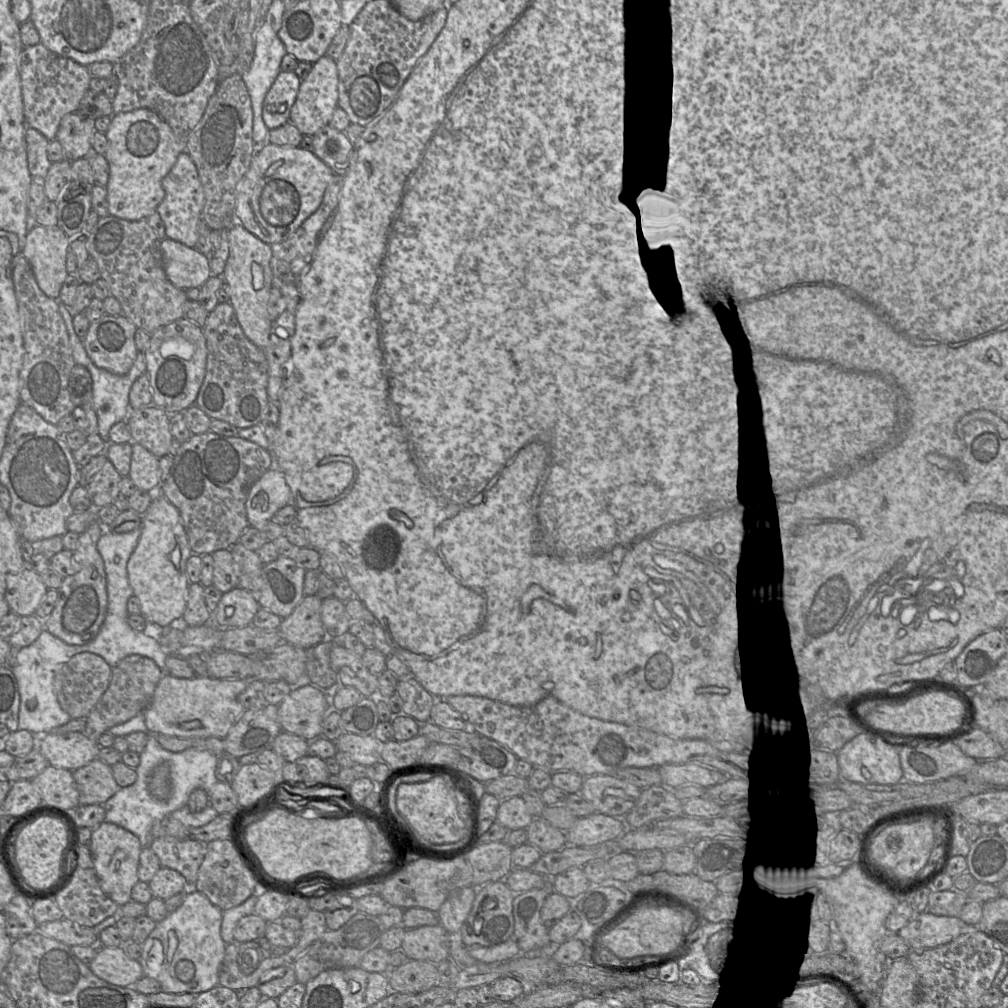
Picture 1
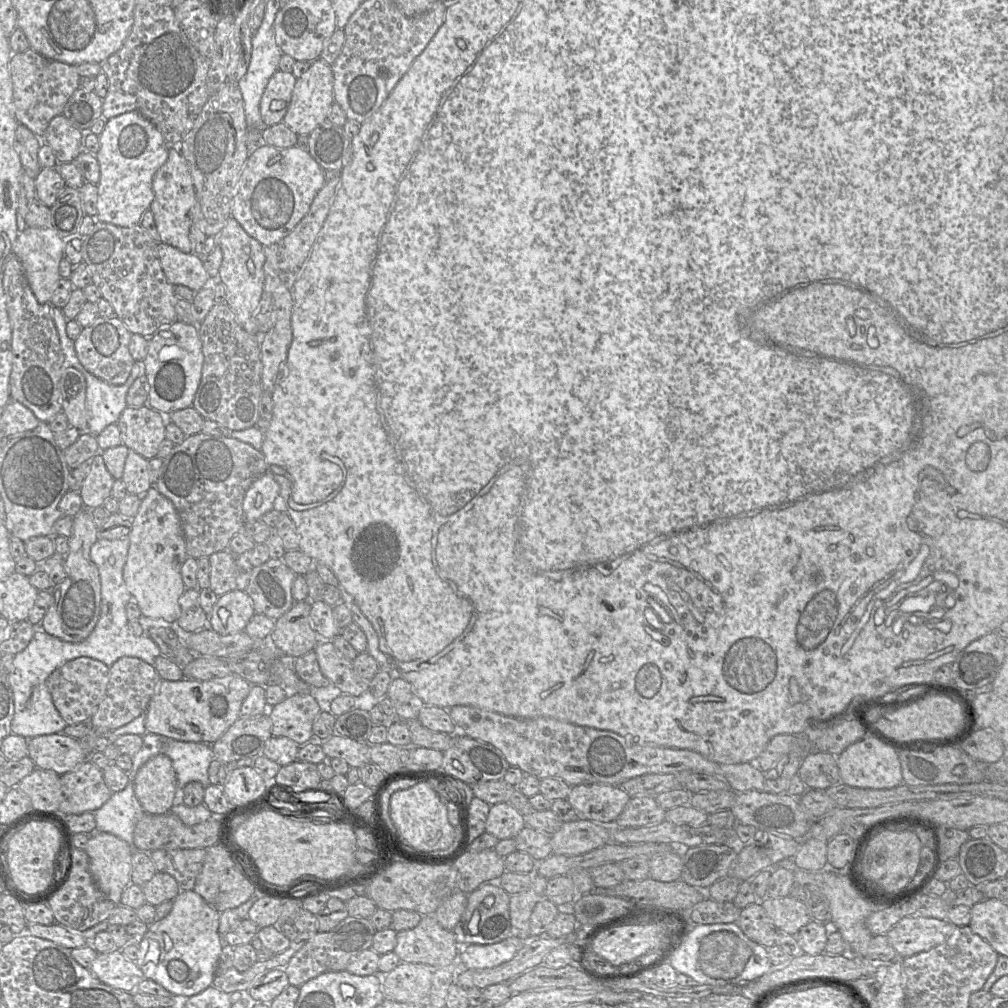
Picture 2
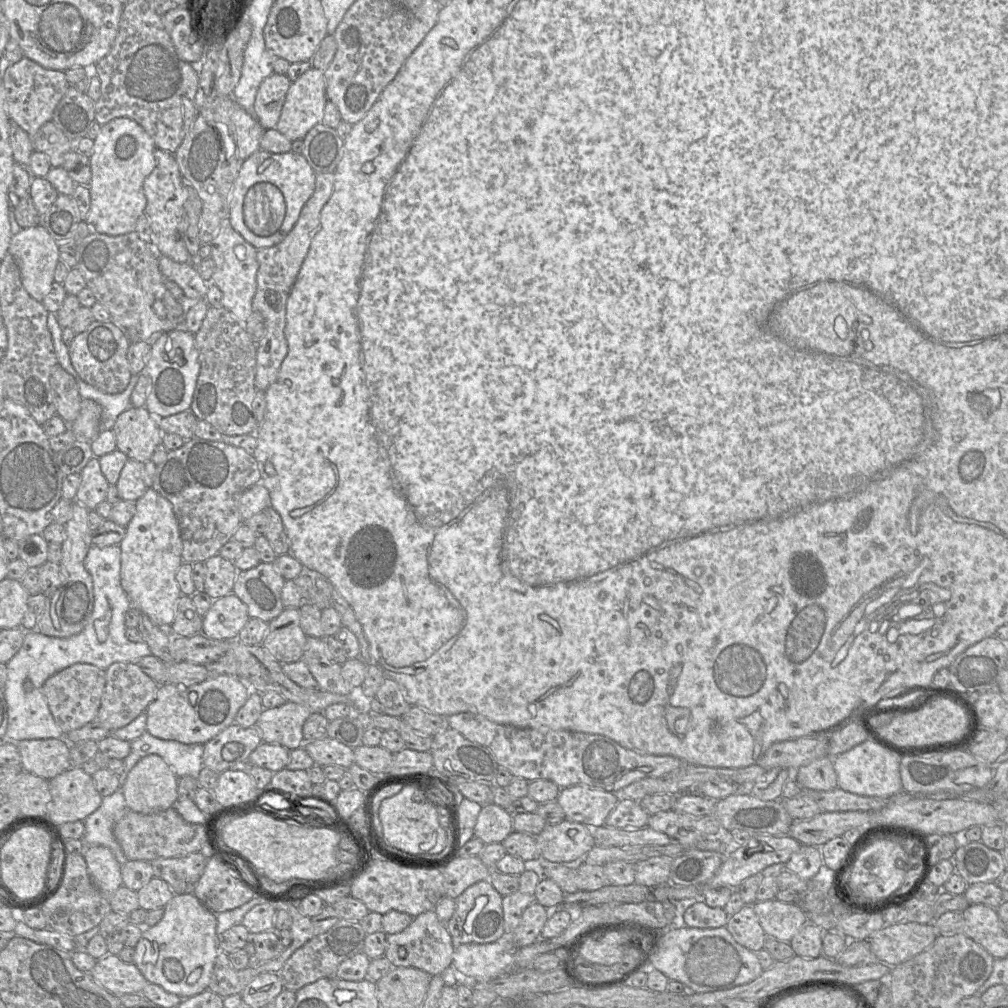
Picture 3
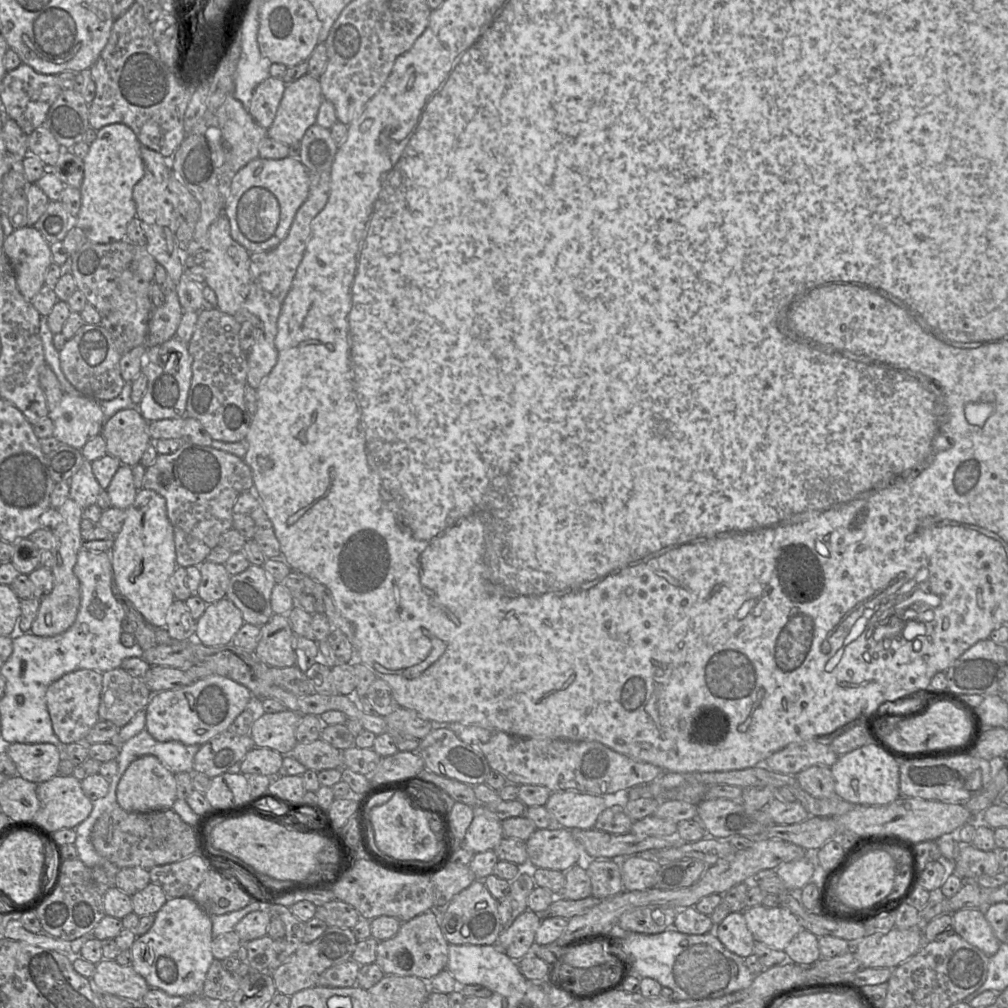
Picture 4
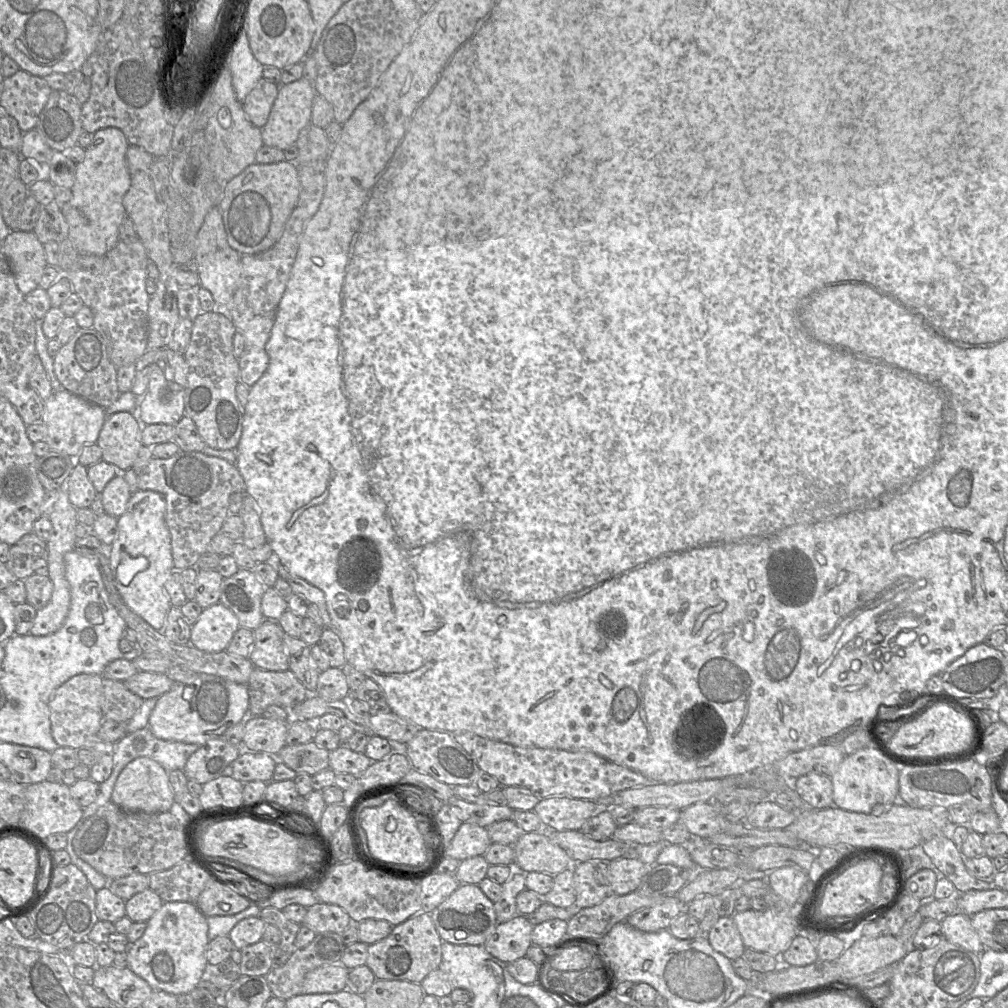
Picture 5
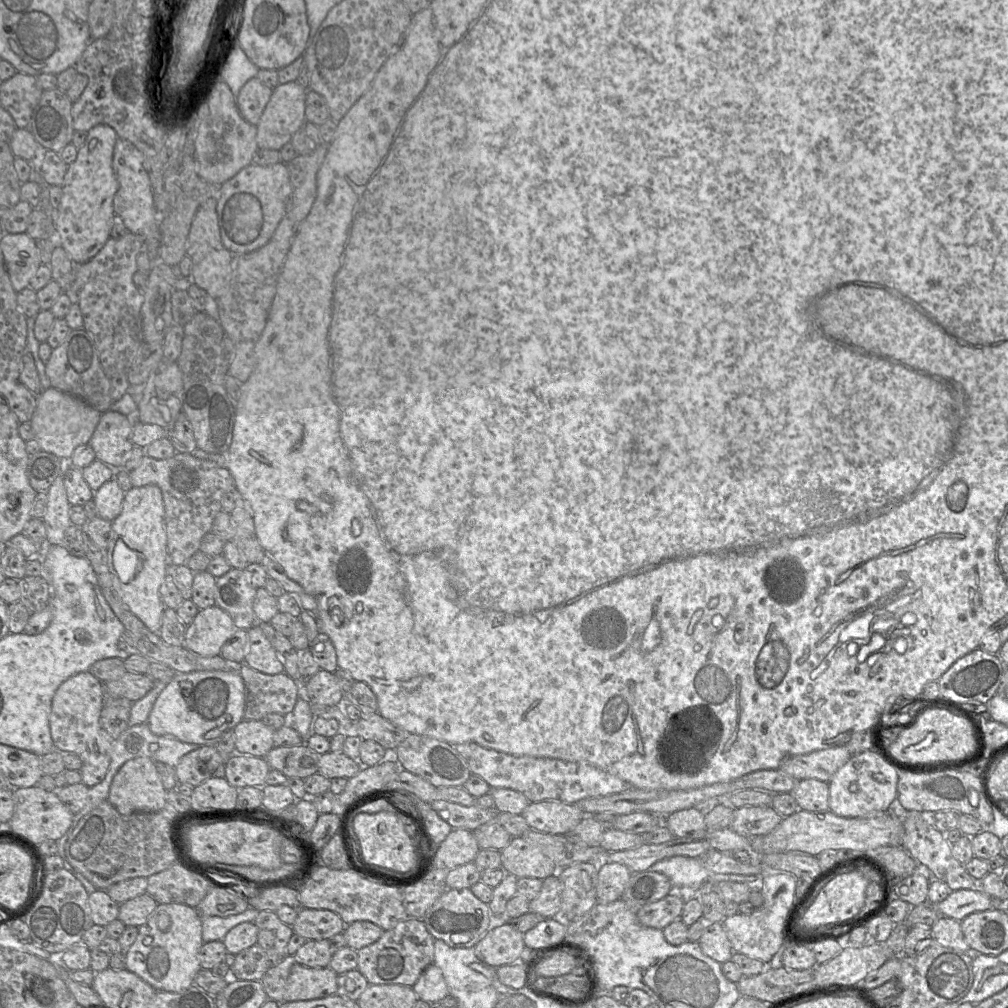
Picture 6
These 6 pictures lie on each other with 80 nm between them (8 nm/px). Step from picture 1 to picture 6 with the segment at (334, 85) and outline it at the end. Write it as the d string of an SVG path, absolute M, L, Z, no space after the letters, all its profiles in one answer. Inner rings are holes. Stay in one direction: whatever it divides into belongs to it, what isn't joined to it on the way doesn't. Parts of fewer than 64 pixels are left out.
M296 81L278 84L256 125L260 149L280 150L306 121L305 101L309 88Z

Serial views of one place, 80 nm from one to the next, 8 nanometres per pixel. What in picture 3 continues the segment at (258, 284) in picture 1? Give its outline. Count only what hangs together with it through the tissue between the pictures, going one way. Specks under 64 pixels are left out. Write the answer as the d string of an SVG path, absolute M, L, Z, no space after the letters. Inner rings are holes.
M229 217L221 222L218 233L210 244L210 257L215 263L215 271L207 283L217 286L222 291L222 307L245 324L254 312L252 301L257 288L256 276L259 267L257 249L233 229Z

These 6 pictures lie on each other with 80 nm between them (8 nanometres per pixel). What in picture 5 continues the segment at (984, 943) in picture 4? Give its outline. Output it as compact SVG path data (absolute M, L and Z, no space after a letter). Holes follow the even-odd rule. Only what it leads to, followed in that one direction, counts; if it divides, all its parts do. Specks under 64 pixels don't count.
M956 913L941 921L942 938L974 953L982 953L986 948L973 928L971 916Z

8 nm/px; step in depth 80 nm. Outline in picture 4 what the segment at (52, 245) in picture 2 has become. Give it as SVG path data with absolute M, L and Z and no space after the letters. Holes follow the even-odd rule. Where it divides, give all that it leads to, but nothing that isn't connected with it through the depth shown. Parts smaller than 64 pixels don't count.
M25 226L5 238L3 251L14 268L20 293L31 300L45 285L44 273L53 263L50 244L34 226Z

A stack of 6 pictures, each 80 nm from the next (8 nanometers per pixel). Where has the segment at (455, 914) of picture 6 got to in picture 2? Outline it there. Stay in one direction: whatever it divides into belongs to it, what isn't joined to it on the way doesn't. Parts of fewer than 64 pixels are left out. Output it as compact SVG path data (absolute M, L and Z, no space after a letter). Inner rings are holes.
M483 883L468 894L465 912L453 929L459 945L494 944L511 936L510 895L498 883Z

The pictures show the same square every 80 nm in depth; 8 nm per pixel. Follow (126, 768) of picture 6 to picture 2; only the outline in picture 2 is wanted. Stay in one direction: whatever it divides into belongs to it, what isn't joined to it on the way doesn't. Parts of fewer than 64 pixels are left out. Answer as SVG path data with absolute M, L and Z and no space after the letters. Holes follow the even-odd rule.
M163 754L149 759L135 776L134 792L145 814L162 815L170 812L176 804L177 793L172 761Z

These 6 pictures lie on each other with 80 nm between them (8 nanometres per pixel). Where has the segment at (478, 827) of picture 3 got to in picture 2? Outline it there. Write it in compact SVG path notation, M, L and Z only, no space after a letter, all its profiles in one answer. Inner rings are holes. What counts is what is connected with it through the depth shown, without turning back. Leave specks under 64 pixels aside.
M508 802L490 807L485 830L499 840L515 838L525 827L524 816Z

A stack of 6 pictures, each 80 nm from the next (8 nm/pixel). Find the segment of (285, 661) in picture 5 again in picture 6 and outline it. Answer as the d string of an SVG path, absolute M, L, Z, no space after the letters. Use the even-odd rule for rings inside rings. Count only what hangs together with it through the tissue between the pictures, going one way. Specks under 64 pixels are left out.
M259 625L247 630L249 642L243 663L264 674L284 672L284 665Z

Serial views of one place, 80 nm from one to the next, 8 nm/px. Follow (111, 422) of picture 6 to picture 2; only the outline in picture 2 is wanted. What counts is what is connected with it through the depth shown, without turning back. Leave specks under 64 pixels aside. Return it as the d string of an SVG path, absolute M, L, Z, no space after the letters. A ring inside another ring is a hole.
M148 405L127 406L116 424L120 430L122 445L147 460L156 457L161 443L166 439L166 416Z

